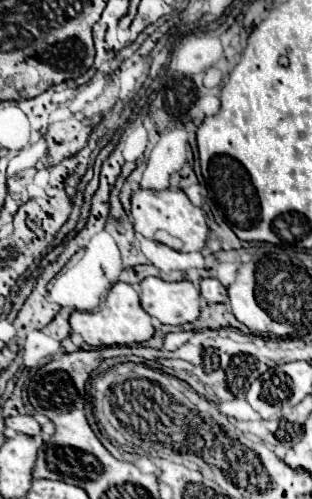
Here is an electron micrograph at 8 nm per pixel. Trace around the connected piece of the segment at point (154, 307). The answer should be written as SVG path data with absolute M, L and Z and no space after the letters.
M145 277L139 289L141 307L165 325L183 325L199 317L201 293L187 279L169 283L159 277Z

